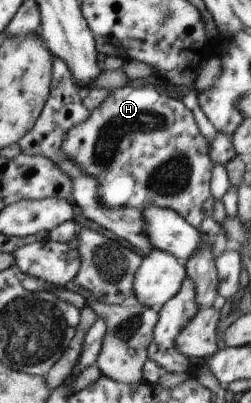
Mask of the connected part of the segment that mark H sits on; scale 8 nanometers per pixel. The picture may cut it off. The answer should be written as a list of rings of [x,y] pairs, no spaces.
[[[124,85],[111,89],[102,104],[94,107],[89,113],[86,121],[74,125],[74,129],[68,131],[62,151],[66,153],[68,160],[78,165],[86,175],[96,179],[98,201],[102,203],[102,207],[128,207],[139,210],[148,205],[168,207],[198,230],[198,223],[212,215],[212,195],[208,189],[212,163],[208,159],[208,145],[198,133],[192,113],[182,105],[182,101],[164,95],[162,89],[151,85]]]

